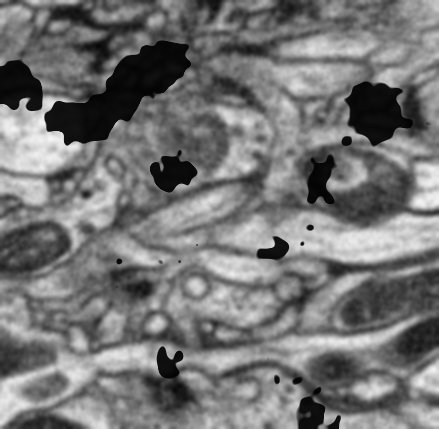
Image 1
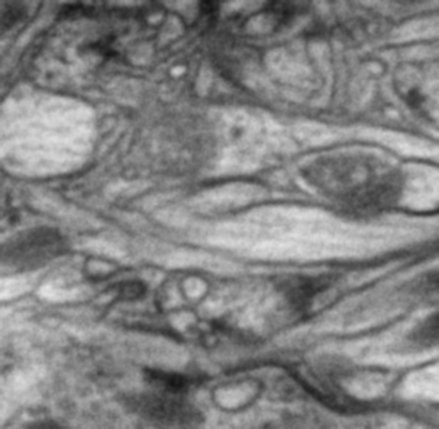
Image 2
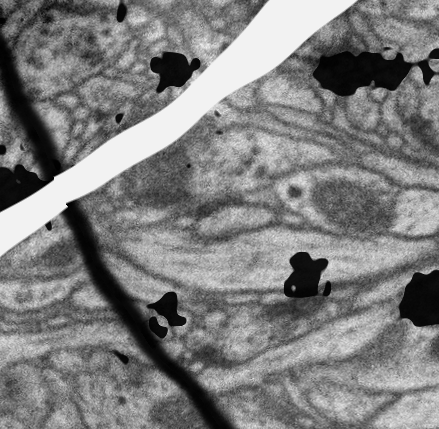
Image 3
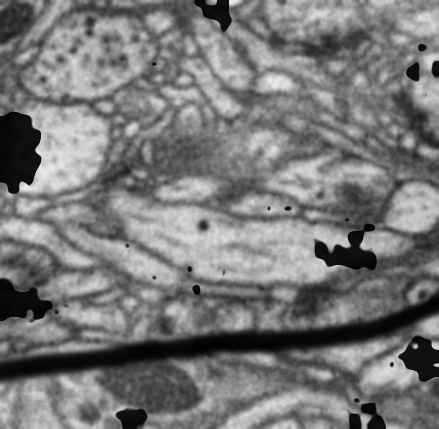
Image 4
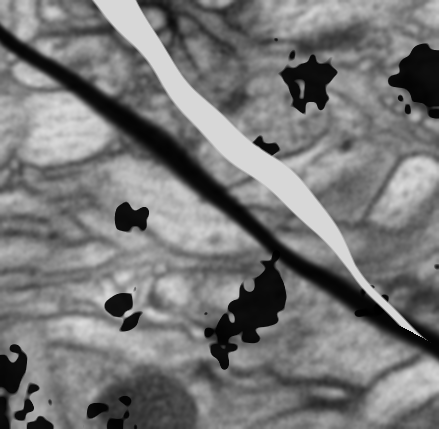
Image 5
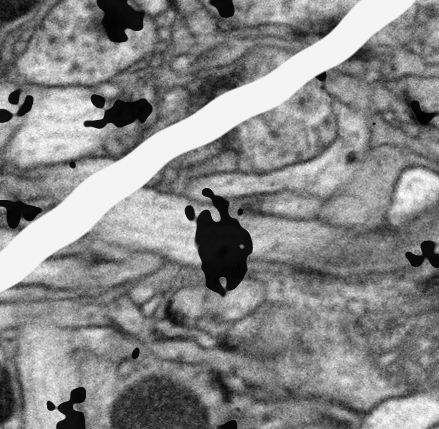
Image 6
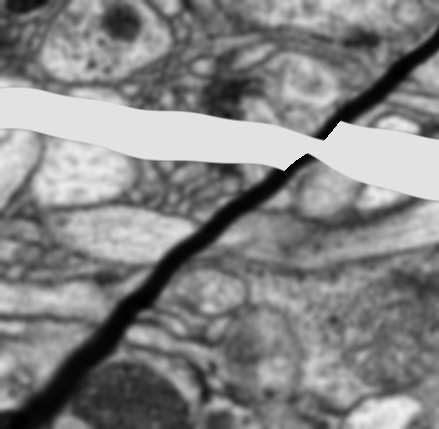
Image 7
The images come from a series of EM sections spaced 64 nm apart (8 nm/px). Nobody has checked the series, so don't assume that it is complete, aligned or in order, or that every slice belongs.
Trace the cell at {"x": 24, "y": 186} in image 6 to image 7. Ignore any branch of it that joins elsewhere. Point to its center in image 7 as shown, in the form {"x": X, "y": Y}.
{"x": 23, "y": 229}

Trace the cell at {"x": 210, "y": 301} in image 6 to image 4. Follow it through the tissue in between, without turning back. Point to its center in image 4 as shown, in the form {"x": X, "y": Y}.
{"x": 237, "y": 320}

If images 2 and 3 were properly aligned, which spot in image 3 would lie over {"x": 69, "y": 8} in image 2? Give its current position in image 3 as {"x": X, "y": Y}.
{"x": 45, "y": 9}

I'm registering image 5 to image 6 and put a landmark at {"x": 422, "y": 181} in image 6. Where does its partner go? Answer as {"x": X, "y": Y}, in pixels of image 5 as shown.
{"x": 420, "y": 168}

